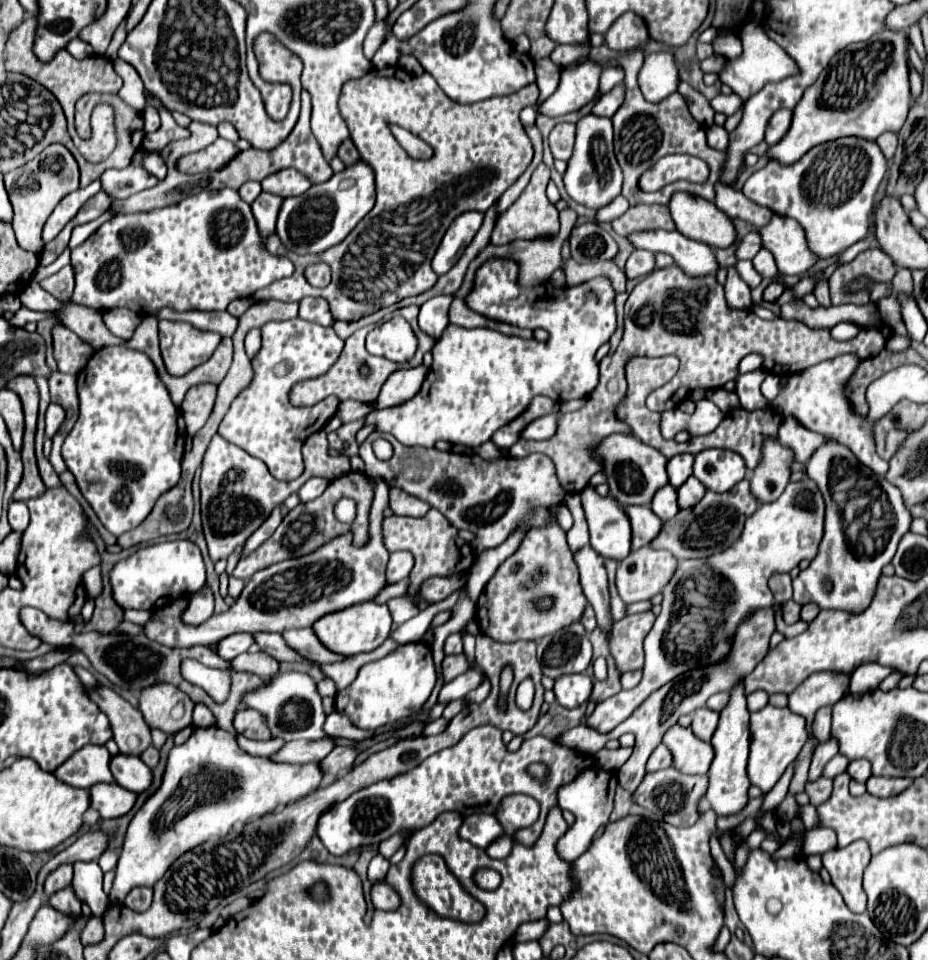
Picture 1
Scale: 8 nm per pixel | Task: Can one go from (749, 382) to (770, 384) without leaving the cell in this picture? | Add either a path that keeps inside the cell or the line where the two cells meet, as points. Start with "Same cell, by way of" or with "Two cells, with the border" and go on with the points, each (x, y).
Two cells, with the border (767, 374), (766, 378), (764, 379), (764, 381), (762, 381), (762, 384), (760, 385), (760, 391), (762, 392), (762, 395), (769, 401), (770, 405)

